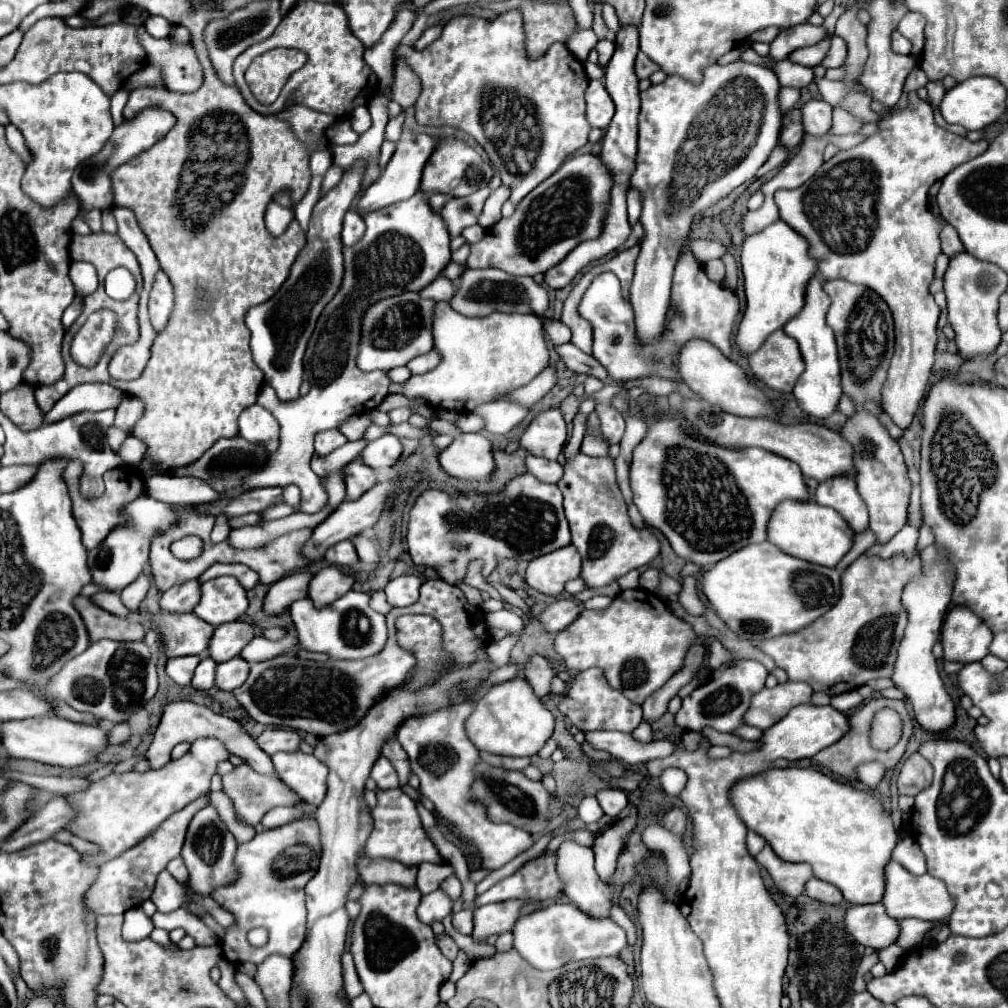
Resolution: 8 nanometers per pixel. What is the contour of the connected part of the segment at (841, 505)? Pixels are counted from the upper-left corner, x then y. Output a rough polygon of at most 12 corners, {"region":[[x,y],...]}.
{"region":[[850,476],[826,480],[814,500],[840,512],[856,534],[868,528],[866,504]]}

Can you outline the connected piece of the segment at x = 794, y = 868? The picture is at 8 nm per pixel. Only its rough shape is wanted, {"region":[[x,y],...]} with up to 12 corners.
{"region":[[770,844],[756,856],[774,884],[800,896],[812,878],[810,864],[780,860]]}

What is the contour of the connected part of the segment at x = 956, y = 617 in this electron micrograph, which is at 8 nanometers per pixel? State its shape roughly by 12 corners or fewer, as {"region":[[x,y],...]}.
{"region":[[966,606],[942,626],[944,660],[978,662],[992,630]]}

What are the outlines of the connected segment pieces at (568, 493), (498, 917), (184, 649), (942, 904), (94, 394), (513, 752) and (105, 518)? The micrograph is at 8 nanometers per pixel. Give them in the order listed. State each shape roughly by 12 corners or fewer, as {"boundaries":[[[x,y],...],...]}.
{"boundaries":[[[582,452],[558,482],[588,588],[652,562],[612,458]],[[528,900],[474,910],[474,940],[510,932]],[[152,614],[168,658],[204,654],[214,626],[190,614]],[[886,866],[888,916],[944,920],[954,898],[944,880]],[[106,383],[80,384],[46,414],[56,422],[92,405],[119,405],[123,392]],[[526,678],[492,686],[466,720],[478,750],[534,756],[554,716]],[[82,462],[64,472],[82,544],[92,550],[144,492],[140,474],[106,480],[104,494],[80,494]]]}

